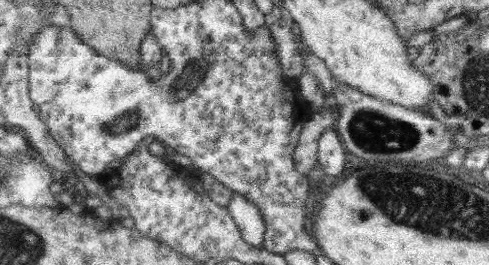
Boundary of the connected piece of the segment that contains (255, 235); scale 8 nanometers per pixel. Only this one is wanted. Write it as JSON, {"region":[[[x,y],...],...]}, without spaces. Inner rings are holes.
{"region":[[[235,191],[235,198],[228,208],[239,223],[245,240],[255,248],[265,248],[268,226],[259,206]]]}

